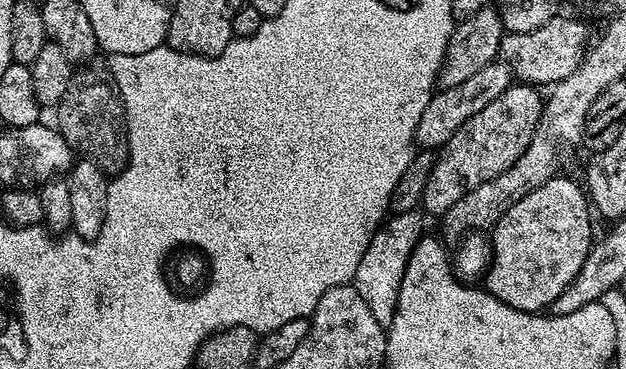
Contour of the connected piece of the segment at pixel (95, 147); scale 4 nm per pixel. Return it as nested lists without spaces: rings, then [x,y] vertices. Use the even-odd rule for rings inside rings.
[[[90,63],[80,69],[79,78],[67,90],[60,104],[56,105],[55,128],[73,150],[84,159],[99,165],[106,174],[123,171],[129,162],[129,128],[125,124],[125,105],[121,102],[121,91],[113,81],[111,70],[104,63]]]

